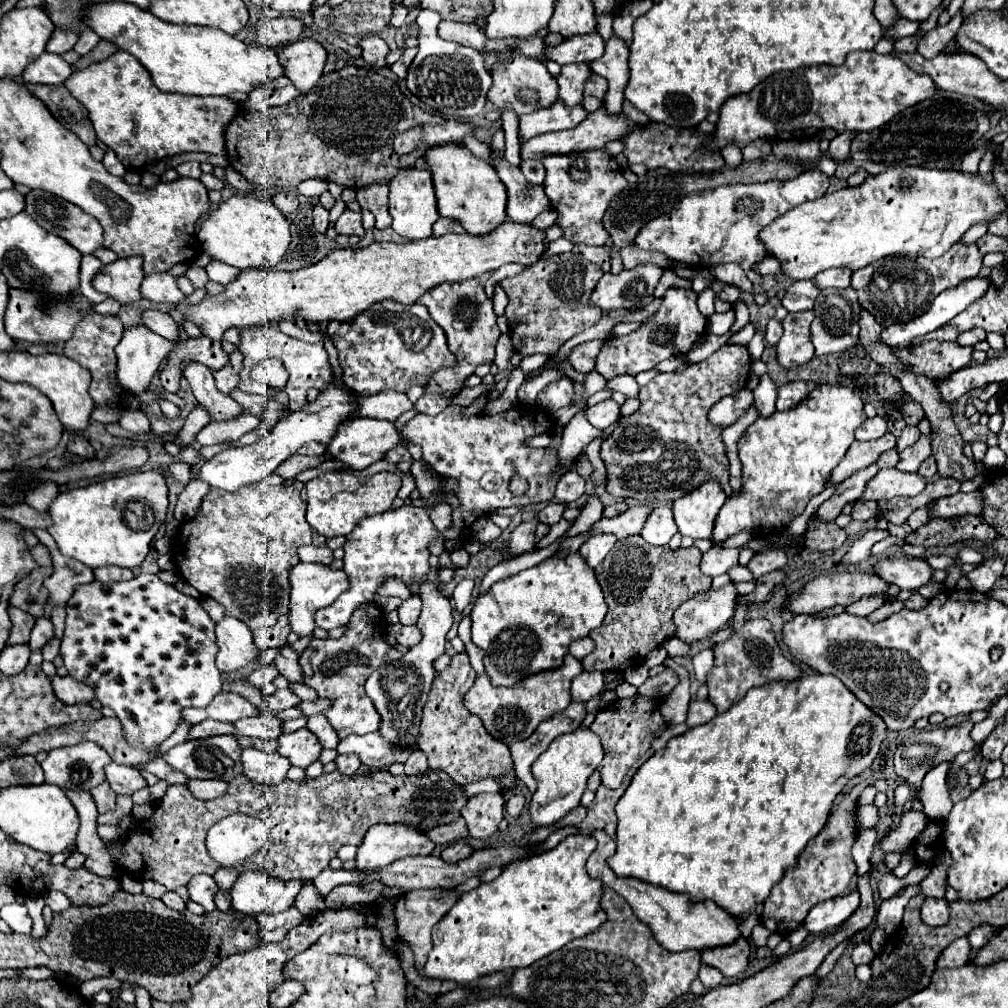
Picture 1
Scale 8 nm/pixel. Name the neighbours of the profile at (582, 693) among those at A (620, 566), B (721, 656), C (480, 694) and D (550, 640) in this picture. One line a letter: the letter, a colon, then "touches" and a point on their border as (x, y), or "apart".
A: touches (593, 671)
B: apart
C: touches (571, 683)
D: apart

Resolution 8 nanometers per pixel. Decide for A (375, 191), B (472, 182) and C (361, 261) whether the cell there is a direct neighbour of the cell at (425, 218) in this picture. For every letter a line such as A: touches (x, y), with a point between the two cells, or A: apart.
A: touches (387, 205)
B: touches (434, 191)
C: touches (419, 239)

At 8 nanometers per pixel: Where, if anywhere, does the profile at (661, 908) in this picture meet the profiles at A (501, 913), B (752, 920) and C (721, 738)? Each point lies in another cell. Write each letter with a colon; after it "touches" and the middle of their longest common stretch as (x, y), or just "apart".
A: touches (588, 858)
B: touches (739, 928)
C: touches (664, 887)

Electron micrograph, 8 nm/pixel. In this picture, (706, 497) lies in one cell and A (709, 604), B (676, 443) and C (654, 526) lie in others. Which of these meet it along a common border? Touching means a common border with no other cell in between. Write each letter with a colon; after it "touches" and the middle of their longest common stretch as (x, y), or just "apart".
A: apart
B: touches (698, 488)
C: touches (674, 518)

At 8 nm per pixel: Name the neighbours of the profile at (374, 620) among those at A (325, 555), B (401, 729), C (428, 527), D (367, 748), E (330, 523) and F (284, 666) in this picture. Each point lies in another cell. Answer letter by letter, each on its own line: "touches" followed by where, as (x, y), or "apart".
A: apart
B: touches (370, 698)
C: touches (356, 609)
D: touches (359, 734)
E: apart
F: touches (302, 667)

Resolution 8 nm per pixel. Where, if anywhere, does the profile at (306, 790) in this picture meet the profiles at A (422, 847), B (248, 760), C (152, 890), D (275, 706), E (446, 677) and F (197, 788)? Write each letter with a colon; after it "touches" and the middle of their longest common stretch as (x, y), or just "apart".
A: touches (390, 823)
B: touches (260, 782)
C: touches (157, 882)
D: apart
E: touches (446, 773)
F: touches (205, 799)

